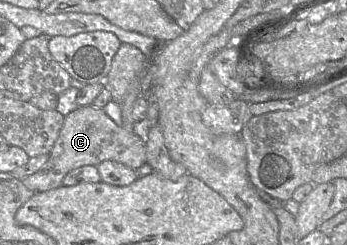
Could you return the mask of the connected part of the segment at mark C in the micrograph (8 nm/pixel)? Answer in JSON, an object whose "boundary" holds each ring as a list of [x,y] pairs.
{"boundary":[[[93,105],[78,106],[65,116],[63,127],[49,153],[46,164],[36,173],[25,177],[23,184],[35,193],[46,192],[63,185],[67,173],[85,165],[99,165],[105,160],[120,162],[134,170],[146,162],[147,130],[142,126],[129,131],[116,124],[104,111]]]}

